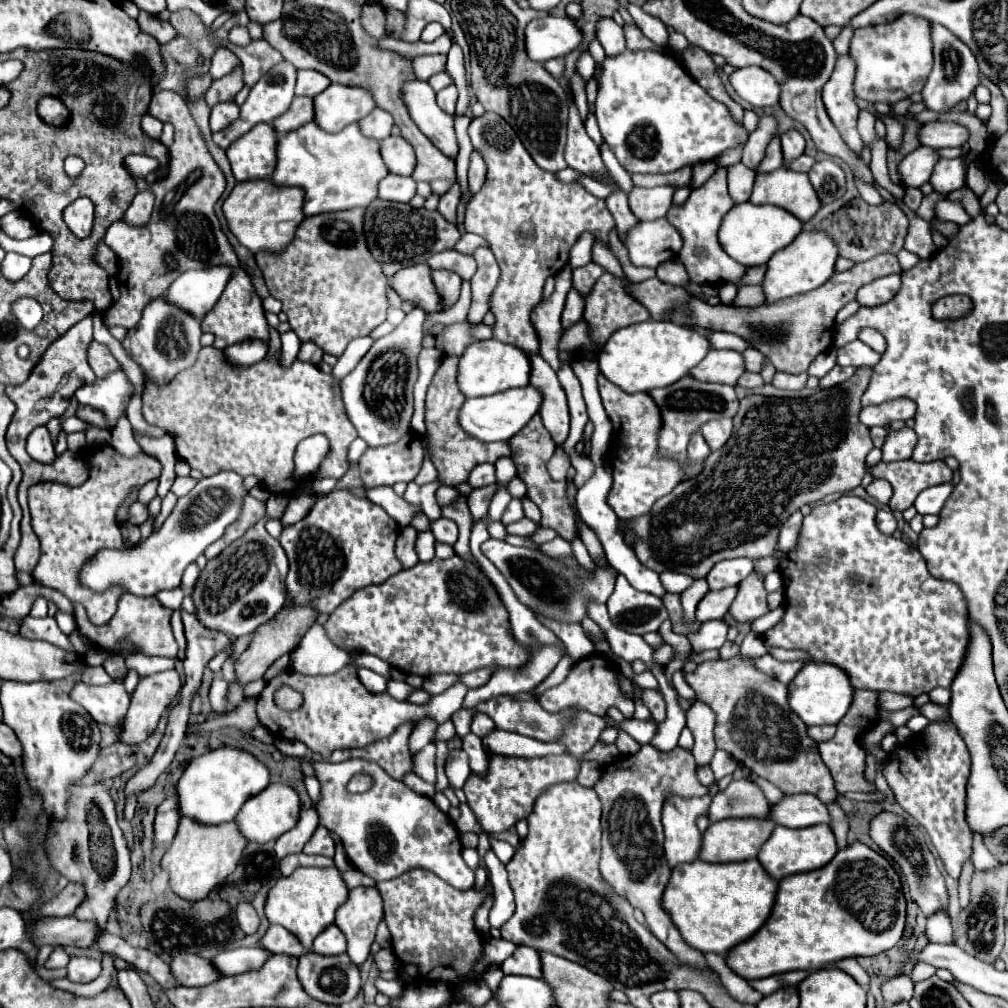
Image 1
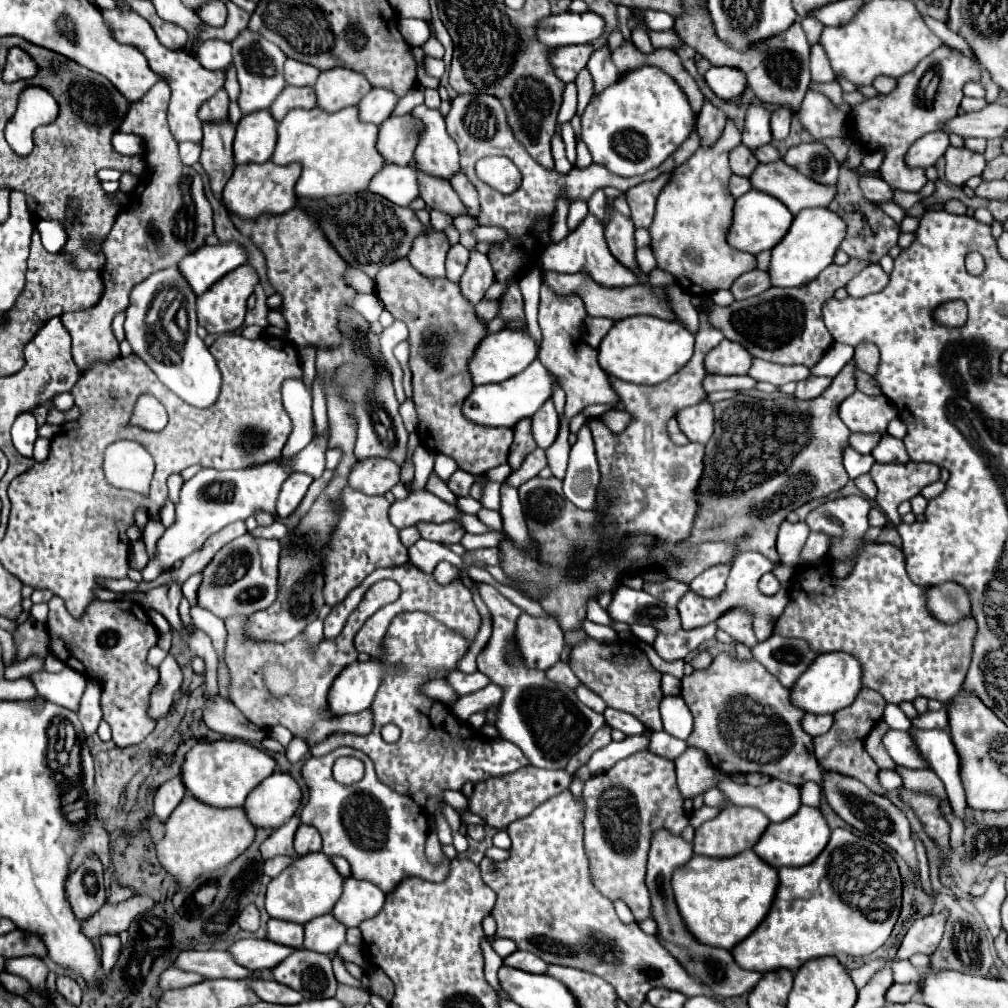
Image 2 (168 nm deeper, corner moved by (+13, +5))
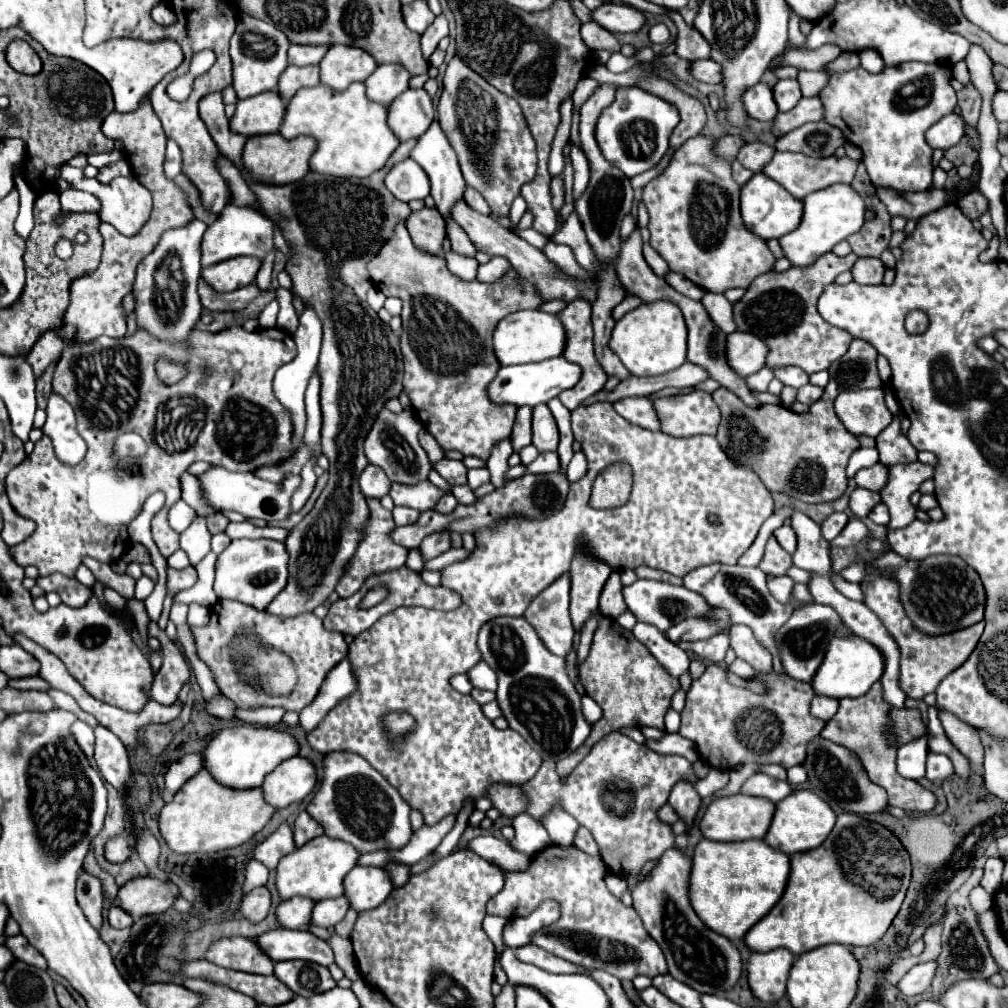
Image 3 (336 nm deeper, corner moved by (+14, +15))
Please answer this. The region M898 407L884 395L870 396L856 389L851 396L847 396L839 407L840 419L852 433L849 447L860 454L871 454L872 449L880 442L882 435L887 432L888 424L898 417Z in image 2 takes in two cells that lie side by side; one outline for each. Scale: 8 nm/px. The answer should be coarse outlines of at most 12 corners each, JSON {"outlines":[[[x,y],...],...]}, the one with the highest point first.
{"outlines":[[[857,389],[839,407],[853,433],[883,435],[898,414]],[[852,433],[849,447],[871,454],[880,433]]]}

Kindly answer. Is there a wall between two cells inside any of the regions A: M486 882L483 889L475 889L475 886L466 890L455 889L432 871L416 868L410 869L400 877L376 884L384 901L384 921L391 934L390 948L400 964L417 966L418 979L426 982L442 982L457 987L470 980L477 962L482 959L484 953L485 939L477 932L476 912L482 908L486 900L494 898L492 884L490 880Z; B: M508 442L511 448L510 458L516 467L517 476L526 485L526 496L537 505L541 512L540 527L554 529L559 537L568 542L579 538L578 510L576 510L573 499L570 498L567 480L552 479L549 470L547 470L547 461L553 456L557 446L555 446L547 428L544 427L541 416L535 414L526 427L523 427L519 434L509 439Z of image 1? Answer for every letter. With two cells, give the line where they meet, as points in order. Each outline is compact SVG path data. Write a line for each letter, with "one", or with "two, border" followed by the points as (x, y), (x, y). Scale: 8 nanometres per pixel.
A: one
B: one

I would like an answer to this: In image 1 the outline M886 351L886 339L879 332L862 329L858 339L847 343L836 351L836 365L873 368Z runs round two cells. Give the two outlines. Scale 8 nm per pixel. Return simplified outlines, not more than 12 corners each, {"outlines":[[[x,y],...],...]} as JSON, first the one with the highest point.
{"outlines":[[[862,329],[858,336],[862,343],[883,356],[886,339],[879,332]],[[859,338],[836,351],[836,365],[873,368],[882,355]]]}

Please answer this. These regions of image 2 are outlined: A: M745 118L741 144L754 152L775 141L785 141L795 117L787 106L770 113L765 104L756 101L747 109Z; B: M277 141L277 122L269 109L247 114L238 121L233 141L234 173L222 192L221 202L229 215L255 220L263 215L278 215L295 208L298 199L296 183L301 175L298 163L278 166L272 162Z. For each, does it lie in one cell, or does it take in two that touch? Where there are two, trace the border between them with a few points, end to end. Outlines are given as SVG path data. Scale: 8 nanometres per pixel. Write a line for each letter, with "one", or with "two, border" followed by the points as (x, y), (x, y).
A: two, border (771, 113), (769, 125), (774, 141)
B: two, border (270, 160), (268, 159), (263, 163), (241, 163), (235, 166)

